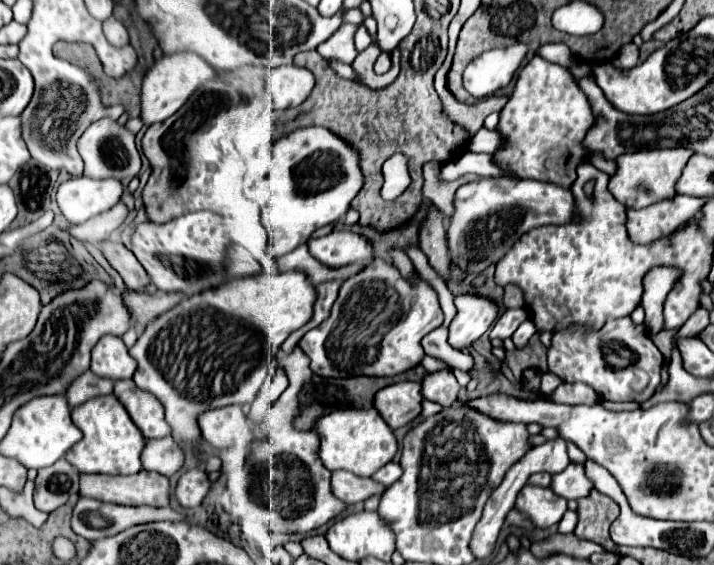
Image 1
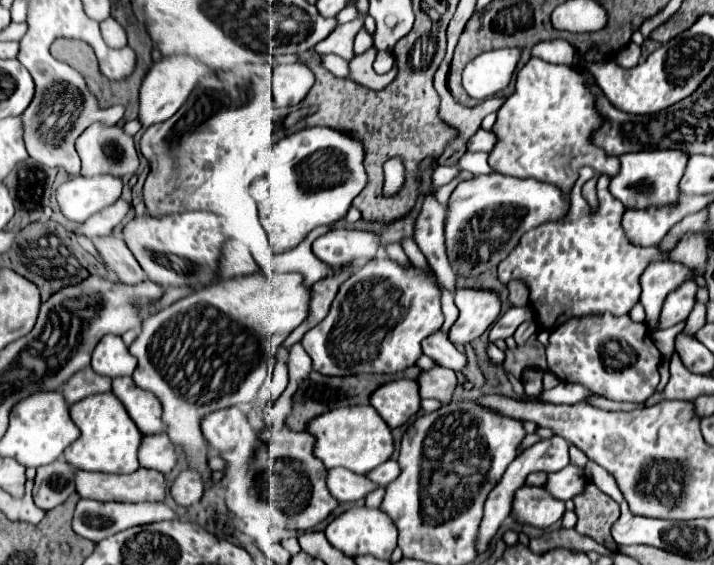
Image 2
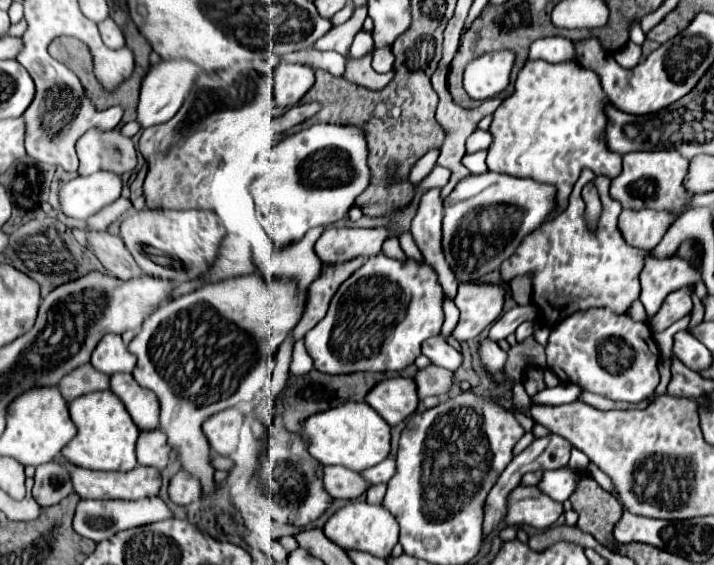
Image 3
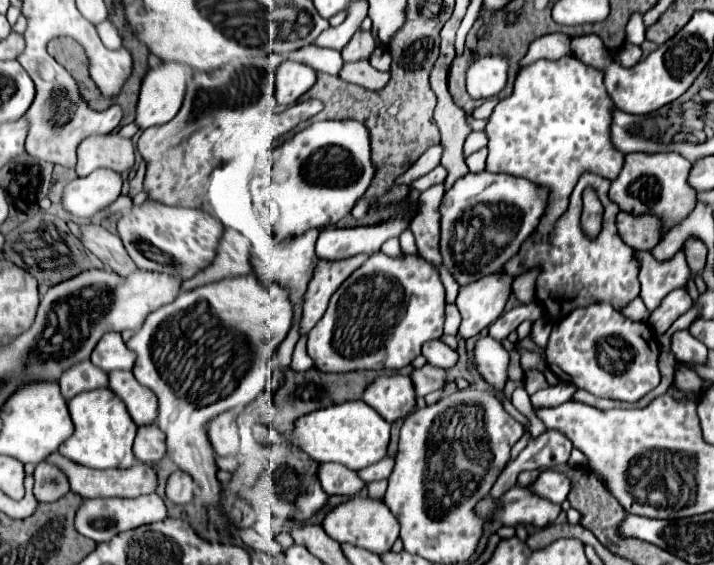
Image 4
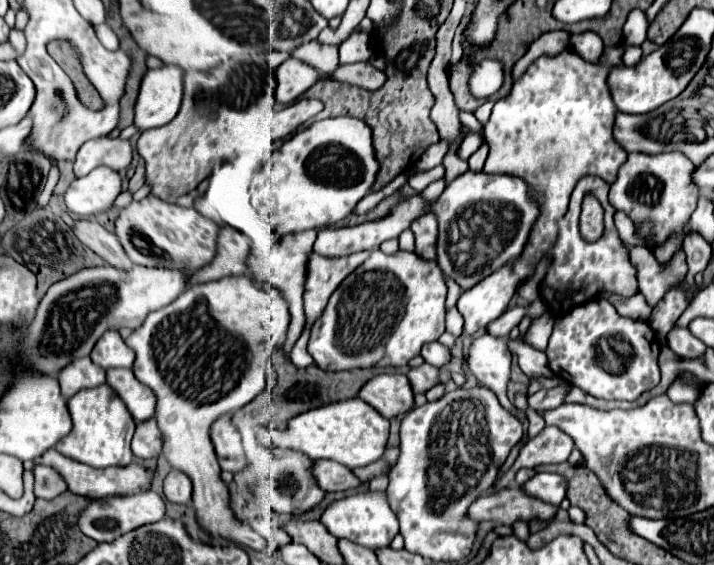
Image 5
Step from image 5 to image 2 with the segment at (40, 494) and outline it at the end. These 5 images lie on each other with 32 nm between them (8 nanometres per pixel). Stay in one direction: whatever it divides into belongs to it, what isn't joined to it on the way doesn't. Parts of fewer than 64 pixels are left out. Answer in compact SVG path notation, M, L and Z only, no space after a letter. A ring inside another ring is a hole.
M58 458L58 462L52 462L50 466L38 468L36 484L34 484L36 506L46 512L66 502L72 490L76 492L74 480L76 480L76 474L64 458Z

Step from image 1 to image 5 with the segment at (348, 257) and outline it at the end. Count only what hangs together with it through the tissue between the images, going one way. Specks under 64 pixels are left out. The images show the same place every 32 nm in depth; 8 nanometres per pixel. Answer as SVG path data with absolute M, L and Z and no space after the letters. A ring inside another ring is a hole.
M412 196L412 198L402 198L400 204L382 220L376 222L364 222L360 226L350 226L350 228L320 228L318 230L318 238L314 244L314 252L322 254L326 258L342 258L348 254L356 254L356 252L372 252L374 248L380 248L380 244L384 240L390 238L398 238L400 232L404 232L406 228L410 228L412 220L416 220L418 216L422 216L428 210L428 204L422 200L422 196Z

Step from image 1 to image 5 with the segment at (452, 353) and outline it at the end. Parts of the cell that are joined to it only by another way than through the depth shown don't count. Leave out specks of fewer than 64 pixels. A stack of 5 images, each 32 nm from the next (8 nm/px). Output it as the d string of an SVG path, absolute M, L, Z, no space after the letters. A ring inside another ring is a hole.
M434 340L434 342L428 342L428 344L422 346L422 358L428 364L432 364L432 366L442 368L442 366L448 366L450 364L452 352L450 352L450 348L446 348L444 344L440 344L440 342Z

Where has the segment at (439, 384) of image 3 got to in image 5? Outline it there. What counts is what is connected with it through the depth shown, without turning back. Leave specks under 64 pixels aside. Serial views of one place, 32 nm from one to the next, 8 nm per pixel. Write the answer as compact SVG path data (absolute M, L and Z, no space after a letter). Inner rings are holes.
M422 364L420 368L412 368L408 372L408 378L416 394L426 394L428 390L440 384L440 370L430 364Z

